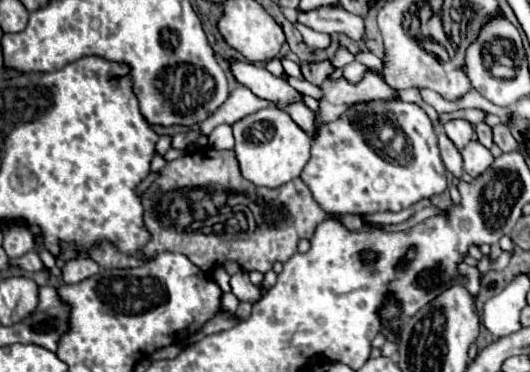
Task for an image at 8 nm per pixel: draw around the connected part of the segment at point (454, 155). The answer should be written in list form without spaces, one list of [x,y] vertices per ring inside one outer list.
[[[437,131],[437,141],[439,141],[439,149],[441,149],[441,159],[447,167],[447,171],[451,171],[457,179],[461,179],[463,163],[461,163],[459,151],[455,149],[455,145],[449,141],[449,137],[443,131]]]

